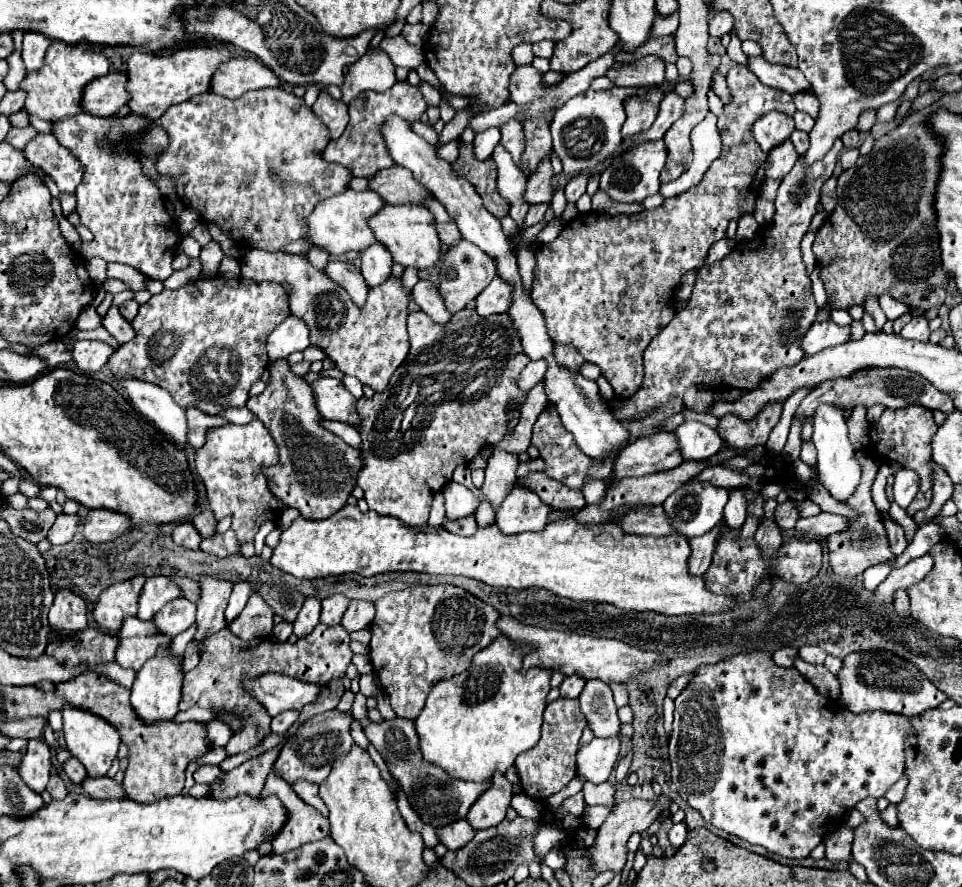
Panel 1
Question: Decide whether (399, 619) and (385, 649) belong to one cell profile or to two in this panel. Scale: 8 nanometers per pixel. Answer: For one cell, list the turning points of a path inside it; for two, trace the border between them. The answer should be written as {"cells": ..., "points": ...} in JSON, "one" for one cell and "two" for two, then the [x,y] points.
{"cells":"one","points":[[389,638]]}

